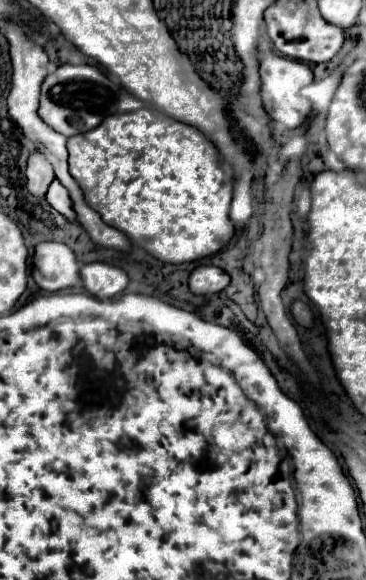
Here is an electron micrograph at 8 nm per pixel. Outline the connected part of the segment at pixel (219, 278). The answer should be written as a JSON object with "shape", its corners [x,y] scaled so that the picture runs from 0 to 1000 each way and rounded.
{"shape":[[[546,455],[525,466],[514,490],[519,490],[519,503],[563,510],[563,507],[607,503],[628,490],[628,476],[596,459]]]}

